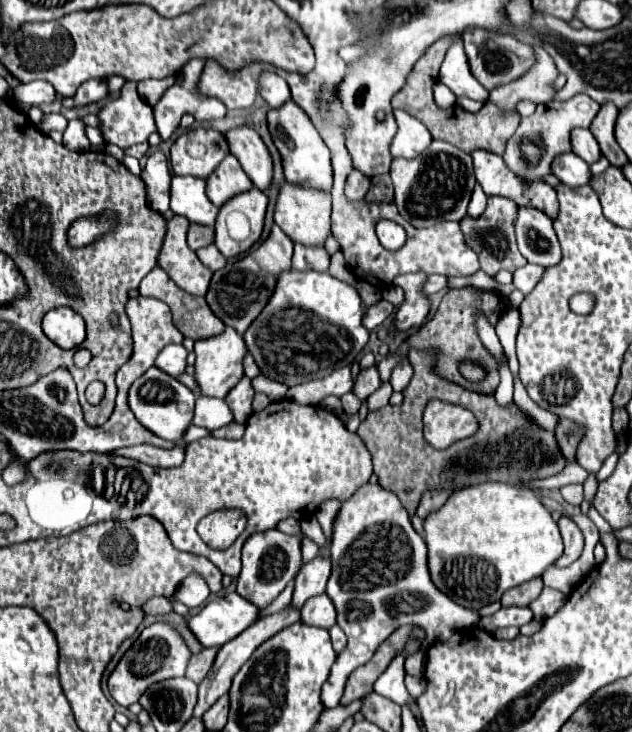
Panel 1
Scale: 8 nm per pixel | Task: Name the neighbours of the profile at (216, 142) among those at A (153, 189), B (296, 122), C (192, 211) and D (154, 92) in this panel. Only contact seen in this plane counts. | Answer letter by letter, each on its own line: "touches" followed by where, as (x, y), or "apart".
A: touches (169, 167)
B: apart
C: touches (189, 175)
D: apart

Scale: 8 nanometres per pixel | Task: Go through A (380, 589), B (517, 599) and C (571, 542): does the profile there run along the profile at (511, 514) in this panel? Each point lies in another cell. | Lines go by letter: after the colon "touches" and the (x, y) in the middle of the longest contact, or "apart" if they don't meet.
A: touches (438, 587)
B: touches (518, 585)
C: touches (562, 542)

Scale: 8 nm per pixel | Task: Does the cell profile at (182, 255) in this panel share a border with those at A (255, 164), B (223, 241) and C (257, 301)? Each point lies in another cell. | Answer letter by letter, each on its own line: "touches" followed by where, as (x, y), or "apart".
A: apart
B: apart
C: touches (208, 285)

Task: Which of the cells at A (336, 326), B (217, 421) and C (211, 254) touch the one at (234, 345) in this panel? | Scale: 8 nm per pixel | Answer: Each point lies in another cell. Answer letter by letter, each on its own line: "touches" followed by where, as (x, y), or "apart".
A: touches (246, 345)
B: touches (212, 396)
C: apart

